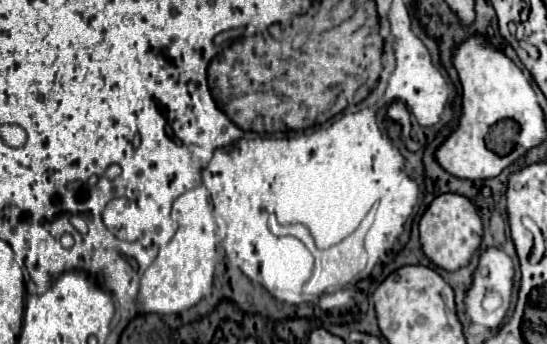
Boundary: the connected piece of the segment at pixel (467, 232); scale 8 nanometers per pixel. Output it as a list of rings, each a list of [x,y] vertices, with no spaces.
[[[446,192],[436,196],[430,202],[430,206],[424,210],[418,228],[420,228],[420,242],[422,242],[424,254],[436,266],[450,272],[466,266],[472,252],[480,246],[480,240],[482,240],[482,222],[476,208],[466,196],[456,192]]]

